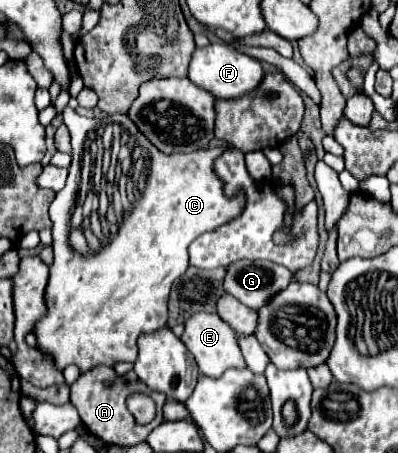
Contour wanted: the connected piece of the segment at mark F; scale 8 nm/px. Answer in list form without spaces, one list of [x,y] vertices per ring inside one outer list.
[[[214,42],[204,48],[196,48],[192,54],[190,74],[188,74],[188,78],[196,86],[212,92],[216,98],[242,96],[244,92],[250,92],[252,88],[256,88],[256,84],[260,84],[262,76],[264,76],[264,68],[262,68],[260,60],[254,60],[254,58],[250,58],[250,56],[246,56],[246,54],[242,54],[222,42]]]

